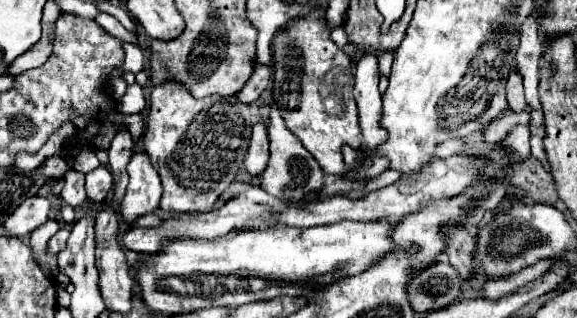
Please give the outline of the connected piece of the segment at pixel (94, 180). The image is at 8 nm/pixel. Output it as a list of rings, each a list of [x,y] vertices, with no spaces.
[[[103,164],[85,176],[87,198],[93,200],[93,202],[97,202],[97,204],[105,200],[105,196],[111,190],[111,186],[113,186],[113,176],[111,176],[109,168],[103,166]]]

